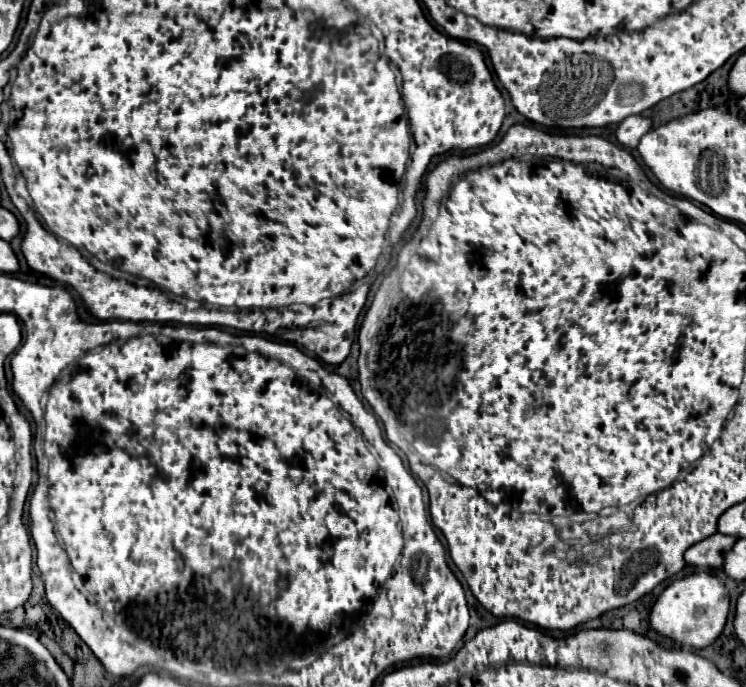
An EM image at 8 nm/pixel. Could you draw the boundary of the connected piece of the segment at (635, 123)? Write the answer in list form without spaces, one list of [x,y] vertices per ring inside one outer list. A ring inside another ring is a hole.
[[[628,116],[624,122],[616,128],[616,138],[626,148],[636,148],[638,140],[644,136],[644,132],[650,130],[650,120],[644,116]]]

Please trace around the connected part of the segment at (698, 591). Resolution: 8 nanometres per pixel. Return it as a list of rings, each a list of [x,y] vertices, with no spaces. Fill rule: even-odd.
[[[698,570],[682,580],[674,580],[654,602],[650,610],[650,628],[656,630],[658,634],[678,642],[682,648],[692,648],[700,650],[710,646],[722,632],[726,618],[730,612],[730,602],[724,584],[704,572]]]

